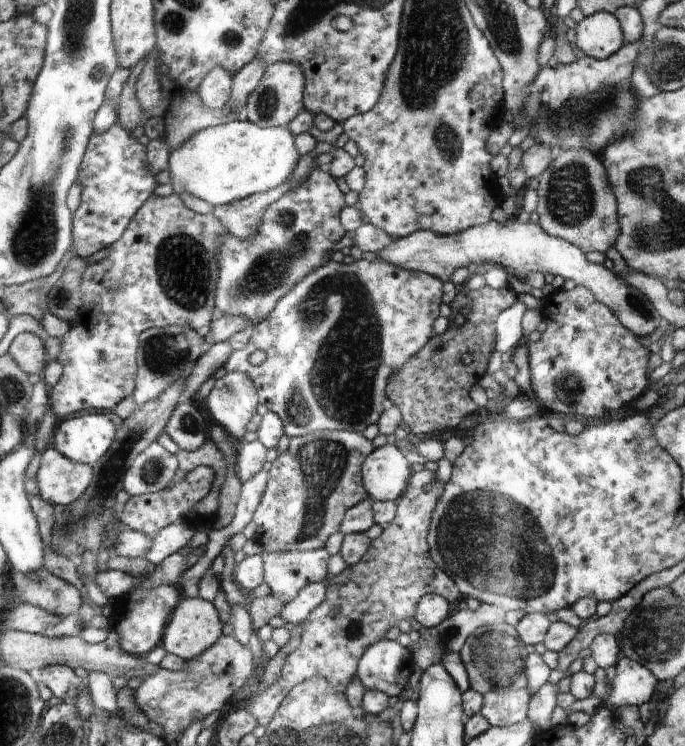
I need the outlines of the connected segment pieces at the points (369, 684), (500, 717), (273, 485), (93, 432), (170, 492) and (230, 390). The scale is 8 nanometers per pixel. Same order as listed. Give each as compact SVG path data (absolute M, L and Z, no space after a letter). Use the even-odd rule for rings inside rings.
M382 639L369 646L364 656L361 657L357 670L357 679L365 686L365 690L380 690L389 697L398 697L400 692L406 688L412 670L414 670L412 652L402 648L398 641Z
M525 685L522 690L508 689L504 692L489 690L484 695L480 713L489 722L490 727L502 728L522 724L527 721L530 697Z
M321 430L291 439L288 449L271 462L264 494L252 517L256 524L255 538L266 552L284 553L324 548L328 537L341 529L348 510L369 498L361 466L375 449L371 440L353 430Z
M103 412L80 414L58 422L52 444L62 454L91 467L109 452L116 425Z
M206 465L197 466L192 472L188 472L184 476L184 480L174 484L172 488L166 487L152 494L130 496L129 500L124 504L125 506L119 520L124 527L143 532L146 536L154 538L160 528L180 520L184 514L194 509L197 502L204 500L206 494L210 492L210 488L212 488L212 480L214 480L213 468Z
M227 372L216 379L206 406L215 424L224 427L238 440L246 433L246 426L253 420L260 403L257 384L243 372Z

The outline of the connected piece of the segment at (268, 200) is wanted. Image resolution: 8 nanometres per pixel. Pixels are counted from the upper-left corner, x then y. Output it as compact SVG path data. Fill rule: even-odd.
M292 174L280 185L268 192L256 193L241 201L214 208L214 214L224 223L228 233L238 238L256 234L265 210L275 200L293 187Z

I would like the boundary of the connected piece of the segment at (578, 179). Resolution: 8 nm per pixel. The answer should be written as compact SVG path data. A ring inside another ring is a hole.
M563 150L542 173L536 188L537 222L546 234L561 238L585 253L605 253L620 234L617 200L602 160L586 150Z

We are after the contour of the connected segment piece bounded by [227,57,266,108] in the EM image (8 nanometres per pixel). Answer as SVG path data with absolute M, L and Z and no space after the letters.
M257 57L249 62L240 72L232 77L232 92L230 92L230 102L227 106L232 108L243 108L248 100L249 94L258 86L266 64L260 62Z

